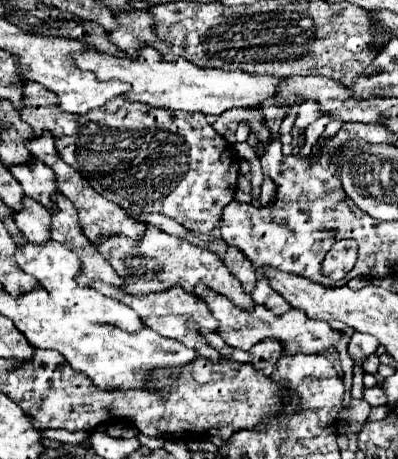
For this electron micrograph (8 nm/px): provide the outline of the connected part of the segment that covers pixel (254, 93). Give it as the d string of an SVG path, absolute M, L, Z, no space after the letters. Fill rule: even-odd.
M143 46L137 58L127 56L113 56L101 50L85 50L73 54L73 62L79 70L89 70L95 74L97 80L123 80L131 84L131 90L125 92L129 102L143 102L153 108L167 108L167 110L185 110L185 112L203 112L203 114L223 114L223 110L231 108L249 108L255 104L265 102L271 98L279 86L277 76L251 76L241 70L227 72L227 70L211 70L199 68L179 58L177 62L161 60L159 52L151 46Z

